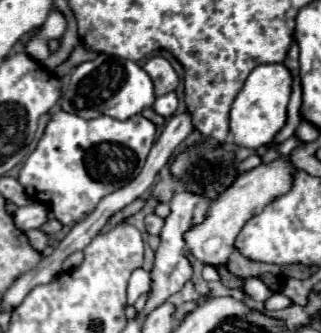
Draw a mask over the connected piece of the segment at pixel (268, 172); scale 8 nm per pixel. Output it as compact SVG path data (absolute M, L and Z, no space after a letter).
M280 156L268 164L260 164L244 174L240 174L234 182L234 186L230 186L226 192L222 192L222 198L214 200L206 212L206 220L198 226L194 226L186 236L186 246L188 250L202 262L212 264L212 266L222 266L228 262L230 252L234 250L234 242L240 234L240 230L244 228L244 224L258 216L272 200L288 194L292 190L294 184L294 174L296 174L296 166L292 164L290 156Z

